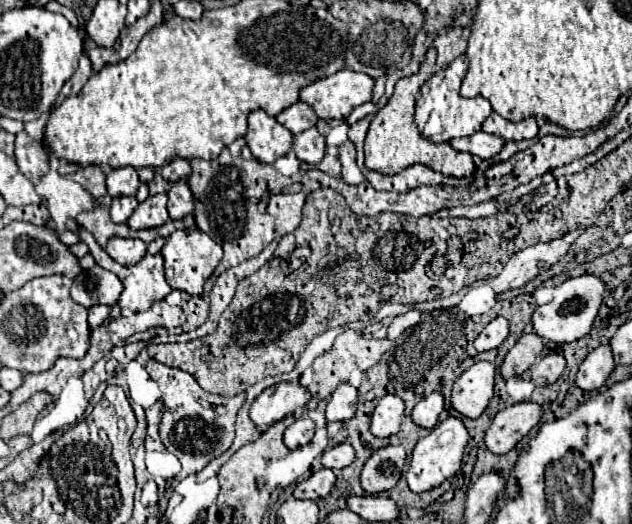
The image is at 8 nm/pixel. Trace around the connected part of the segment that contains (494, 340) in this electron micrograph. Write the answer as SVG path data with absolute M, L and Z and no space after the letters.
M499 316L499 318L491 320L483 328L483 332L475 338L475 348L477 348L477 352L499 348L507 336L509 336L509 322L503 316Z

